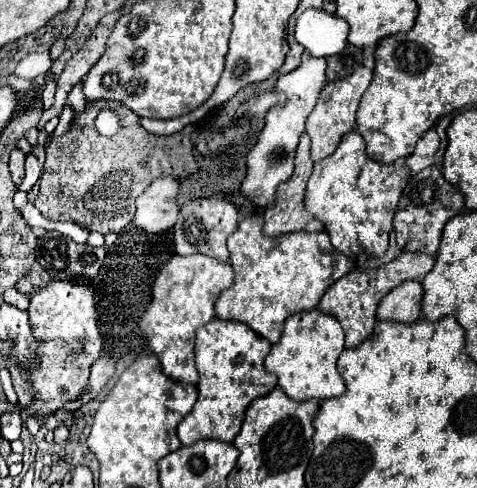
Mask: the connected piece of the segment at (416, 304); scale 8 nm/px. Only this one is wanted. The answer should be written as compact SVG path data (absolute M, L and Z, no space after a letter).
M404 281L394 287L378 305L378 319L412 323L422 313L422 285L418 281Z

